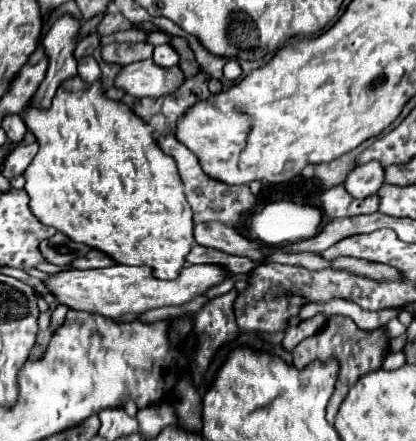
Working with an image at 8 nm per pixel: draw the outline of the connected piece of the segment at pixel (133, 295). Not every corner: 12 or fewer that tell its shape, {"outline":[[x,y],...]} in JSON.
{"outline":[[148,266],[66,270],[46,280],[58,302],[106,318],[186,304],[230,272]]}

